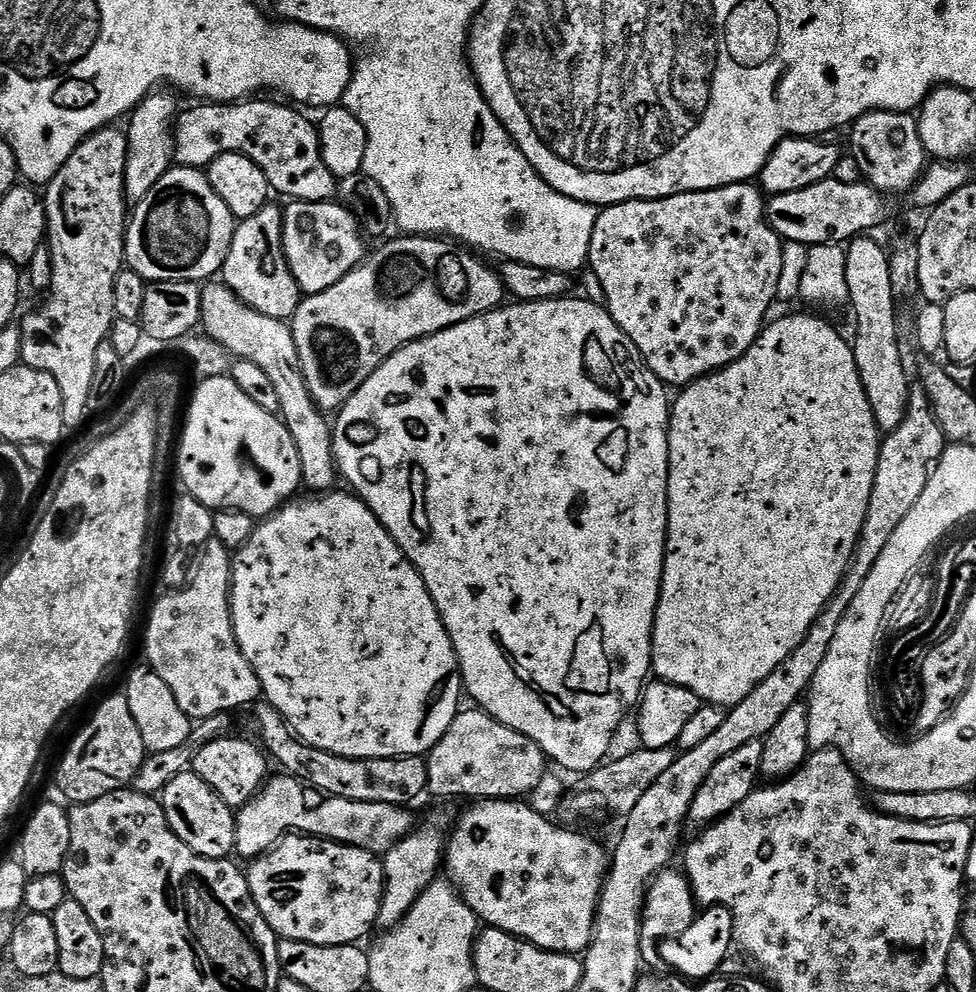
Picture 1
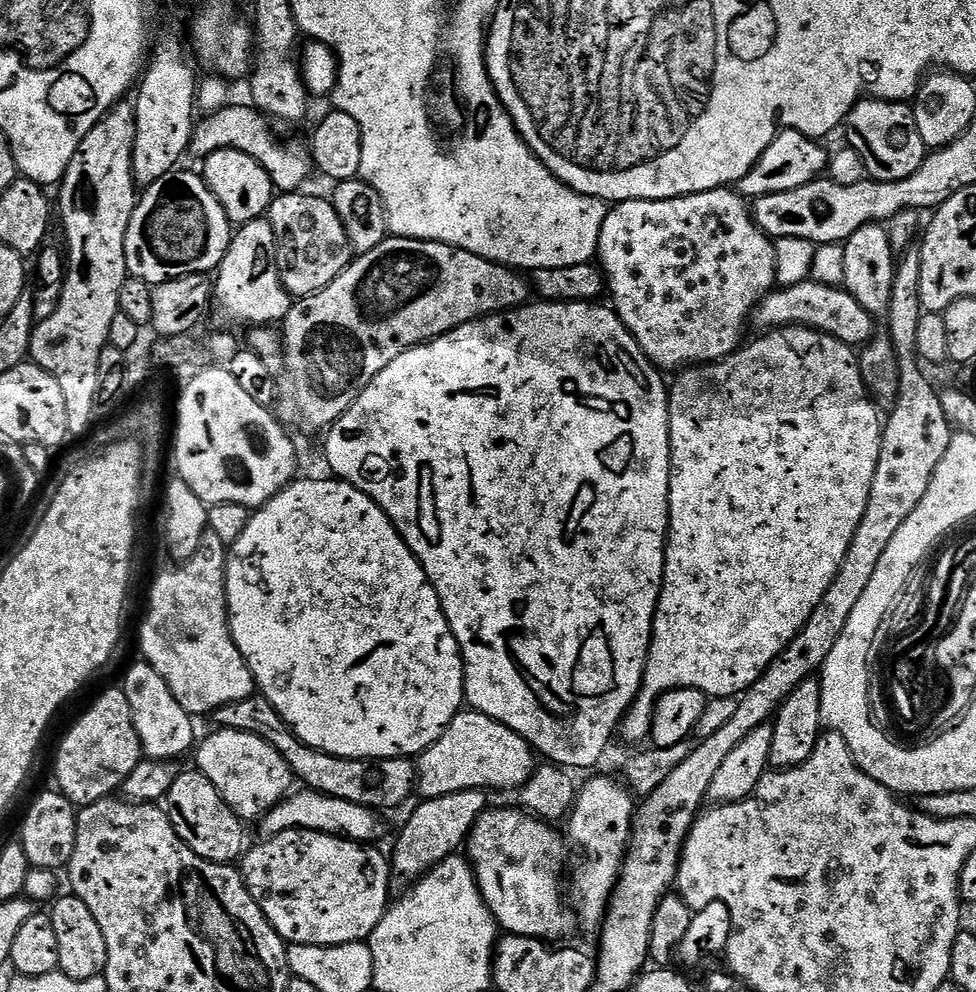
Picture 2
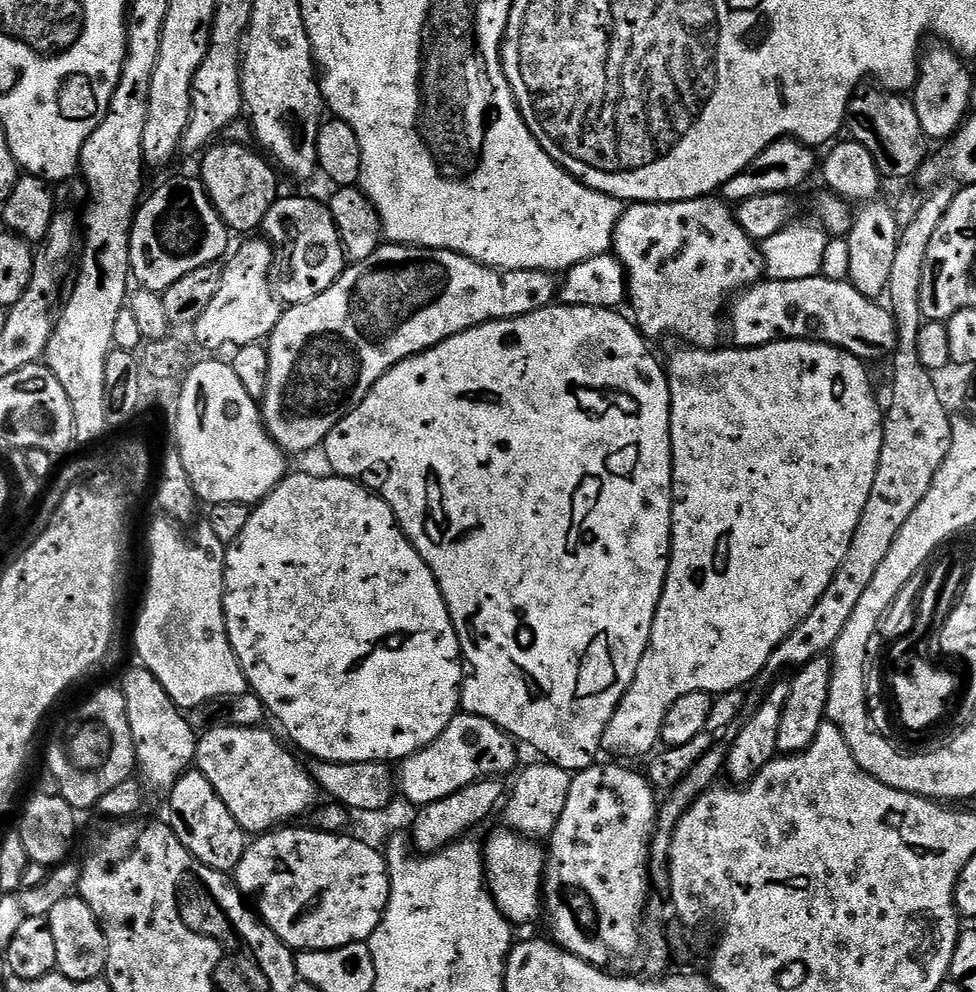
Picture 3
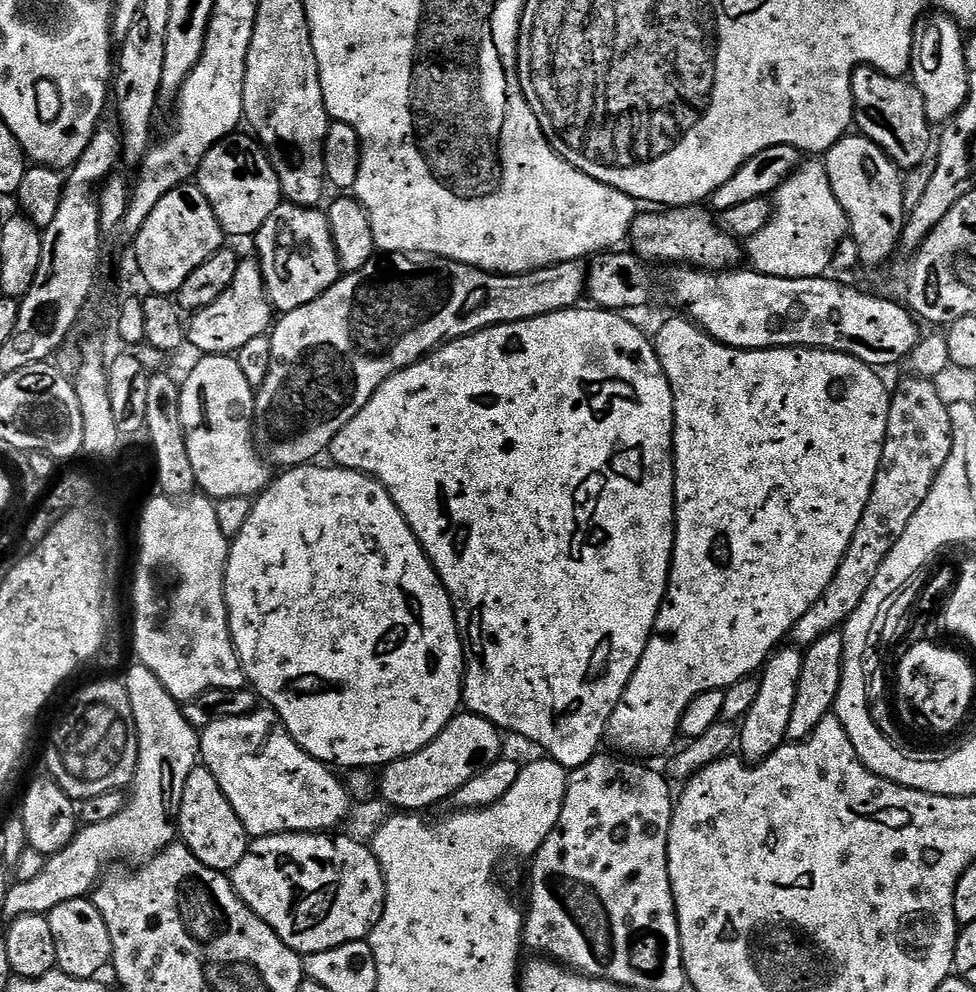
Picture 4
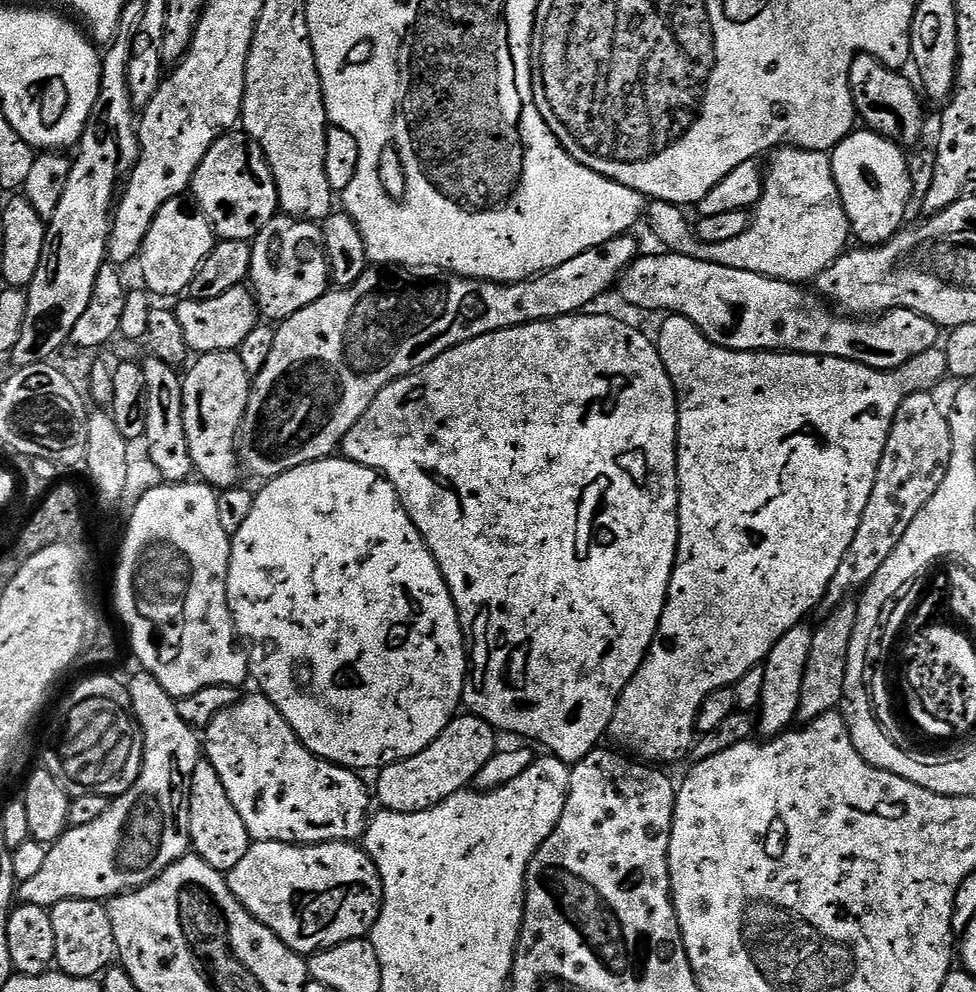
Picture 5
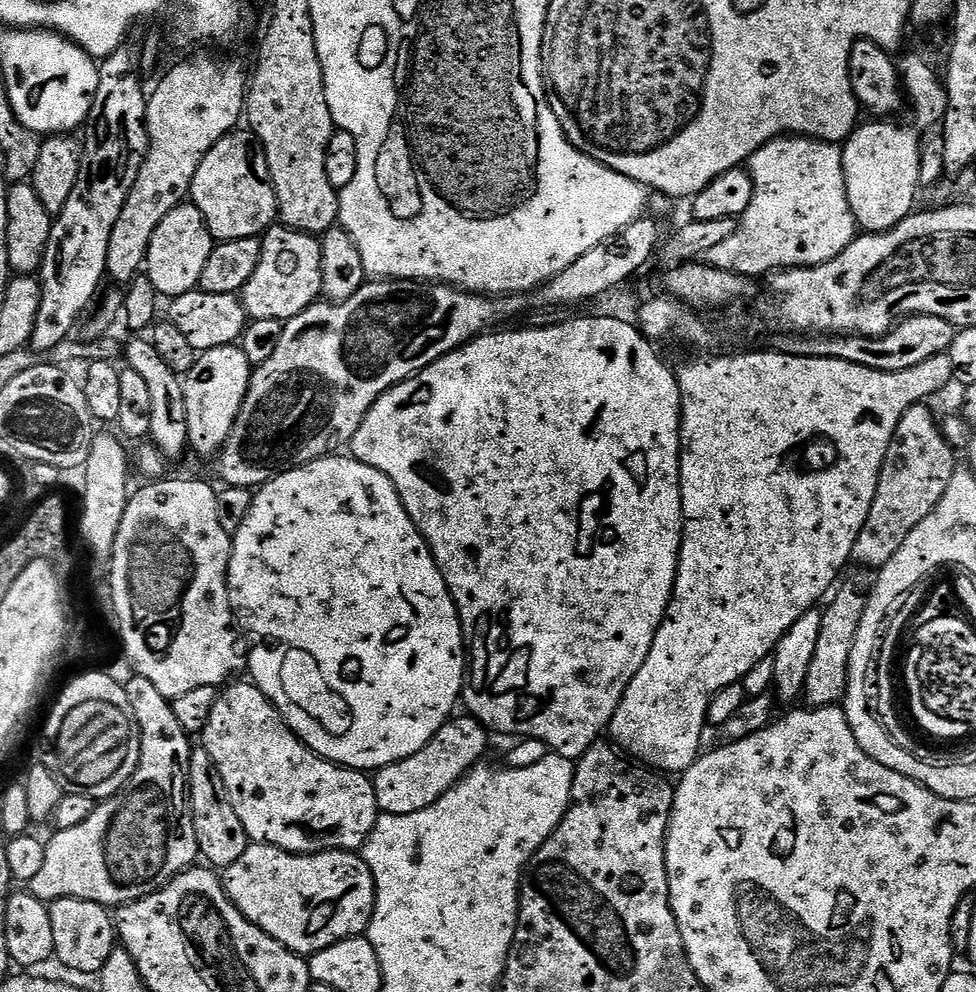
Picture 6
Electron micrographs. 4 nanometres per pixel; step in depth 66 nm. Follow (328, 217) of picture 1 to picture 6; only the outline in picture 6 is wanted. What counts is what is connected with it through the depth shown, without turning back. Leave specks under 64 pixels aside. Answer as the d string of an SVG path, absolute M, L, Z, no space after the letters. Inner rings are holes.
M273 226L260 241L258 270L246 282L242 293L245 312L252 320L274 318L285 322L302 314L322 296L322 250L317 237L292 228Z

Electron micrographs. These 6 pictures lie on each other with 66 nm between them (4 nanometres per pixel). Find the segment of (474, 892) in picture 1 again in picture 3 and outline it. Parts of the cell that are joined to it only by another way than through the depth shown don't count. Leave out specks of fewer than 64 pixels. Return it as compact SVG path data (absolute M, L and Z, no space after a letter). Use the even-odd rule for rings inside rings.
M501 827L501 832L492 832L488 841L483 841L484 874L498 910L513 925L528 924L531 920L541 919L542 893L544 891L544 861L546 852L535 839L521 836L511 828Z

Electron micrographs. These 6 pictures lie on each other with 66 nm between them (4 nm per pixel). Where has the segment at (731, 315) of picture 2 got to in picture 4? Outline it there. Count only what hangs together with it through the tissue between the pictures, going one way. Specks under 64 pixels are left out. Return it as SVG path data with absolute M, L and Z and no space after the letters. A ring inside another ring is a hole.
M685 206L671 210L648 210L632 223L630 244L645 262L672 260L676 266L695 266L701 270L728 270L742 260L742 248L720 229L713 213L704 206ZM708 212L709 213L708 213ZM712 215L712 216L711 216ZM636 247L636 248L635 248Z

